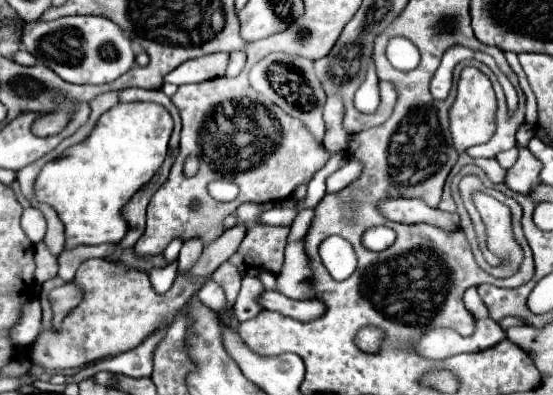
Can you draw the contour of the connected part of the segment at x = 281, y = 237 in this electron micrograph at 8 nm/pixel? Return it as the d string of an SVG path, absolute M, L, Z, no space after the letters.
M241 204L237 208L239 220L247 226L247 236L239 248L241 260L249 268L265 270L271 274L279 274L283 266L283 250L287 244L287 226L267 226L259 222L263 212L261 204Z

